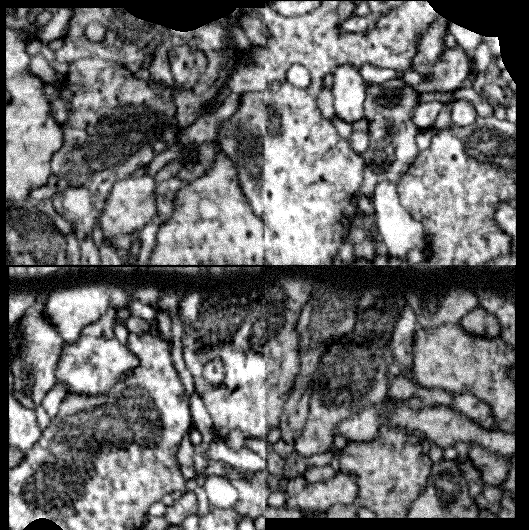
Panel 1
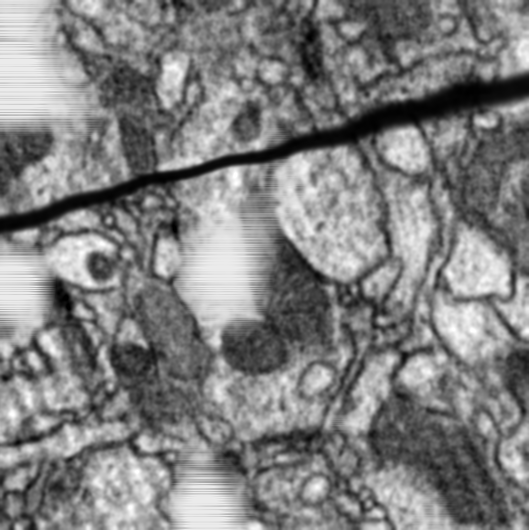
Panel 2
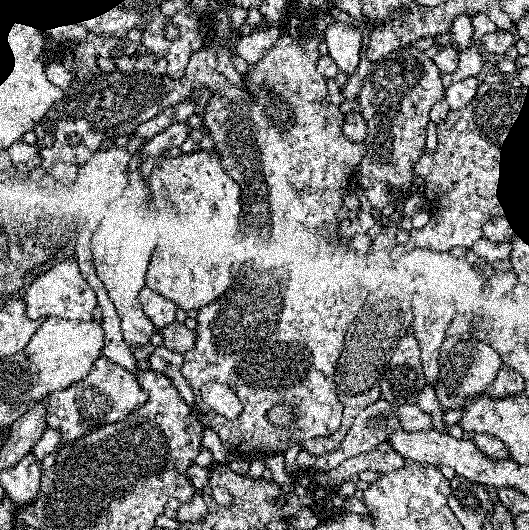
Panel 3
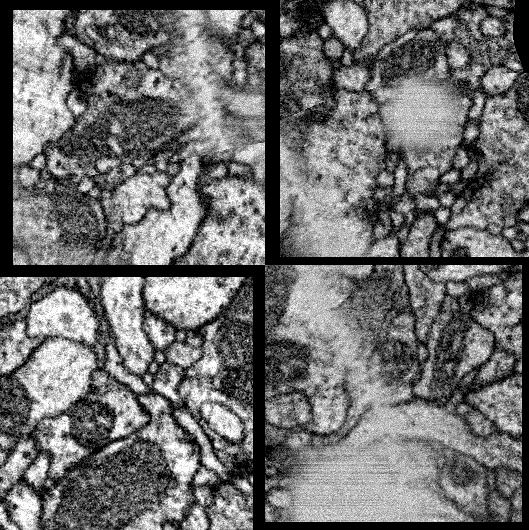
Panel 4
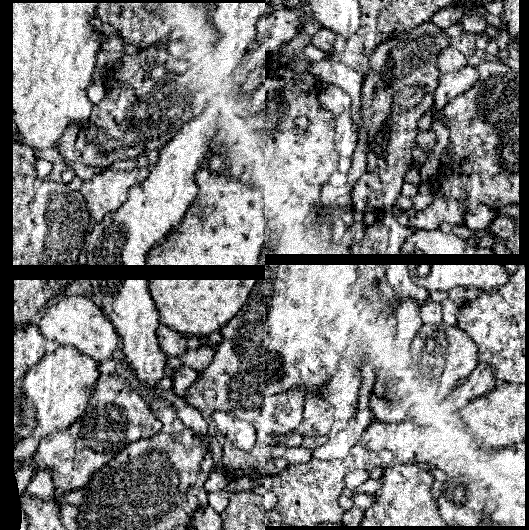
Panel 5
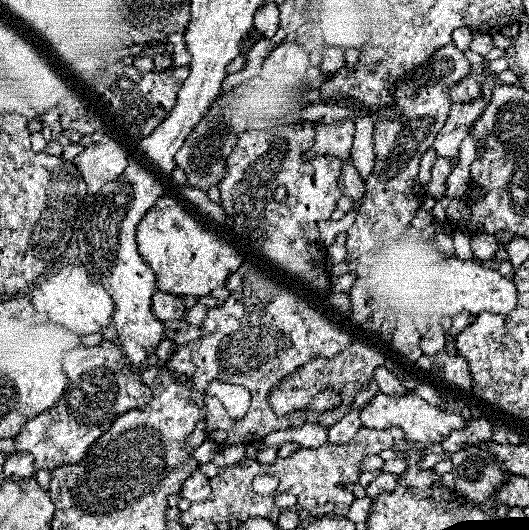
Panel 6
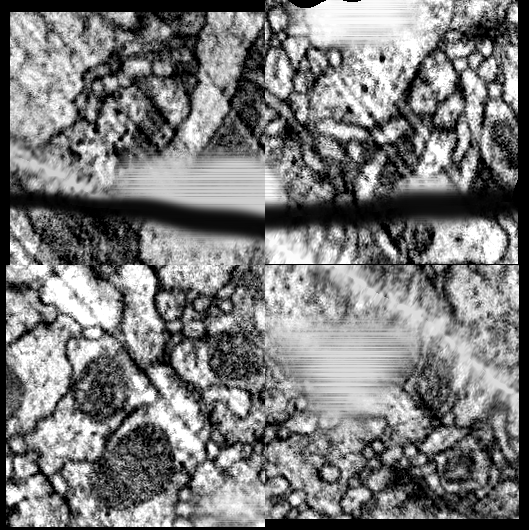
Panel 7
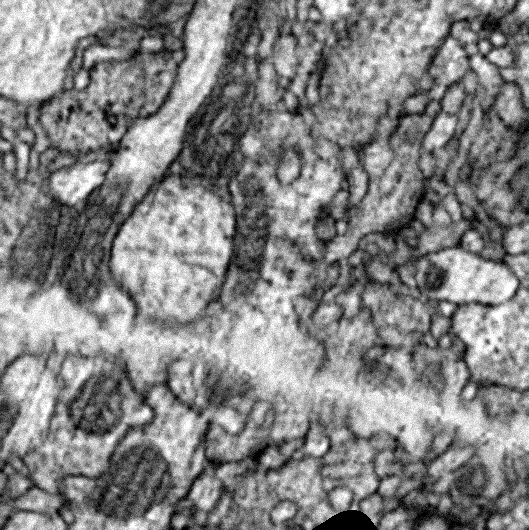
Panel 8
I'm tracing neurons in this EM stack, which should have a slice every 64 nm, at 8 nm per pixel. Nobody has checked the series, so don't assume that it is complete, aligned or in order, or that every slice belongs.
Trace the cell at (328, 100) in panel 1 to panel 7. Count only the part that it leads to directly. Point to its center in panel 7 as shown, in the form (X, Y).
(319, 60)

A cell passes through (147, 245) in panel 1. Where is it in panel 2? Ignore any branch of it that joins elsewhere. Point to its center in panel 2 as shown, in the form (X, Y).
(369, 152)

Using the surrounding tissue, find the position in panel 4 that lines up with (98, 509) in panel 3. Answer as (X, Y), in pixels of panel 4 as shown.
(96, 526)

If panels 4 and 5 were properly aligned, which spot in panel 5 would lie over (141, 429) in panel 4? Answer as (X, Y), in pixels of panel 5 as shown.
(150, 432)

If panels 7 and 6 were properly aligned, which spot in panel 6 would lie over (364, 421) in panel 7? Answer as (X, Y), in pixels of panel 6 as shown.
(378, 427)

